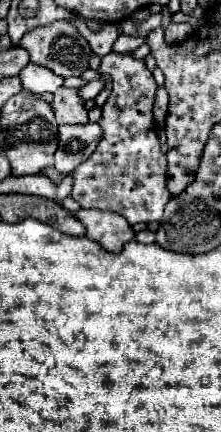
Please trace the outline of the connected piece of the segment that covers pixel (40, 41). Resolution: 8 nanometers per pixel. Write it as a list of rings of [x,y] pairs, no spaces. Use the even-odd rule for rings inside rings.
[[[55,21],[51,25],[31,29],[29,33],[25,33],[19,45],[29,51],[33,63],[47,67],[61,77],[81,77],[89,69],[91,47],[85,41],[85,37],[81,37],[81,33],[75,29],[75,25],[69,21]]]

